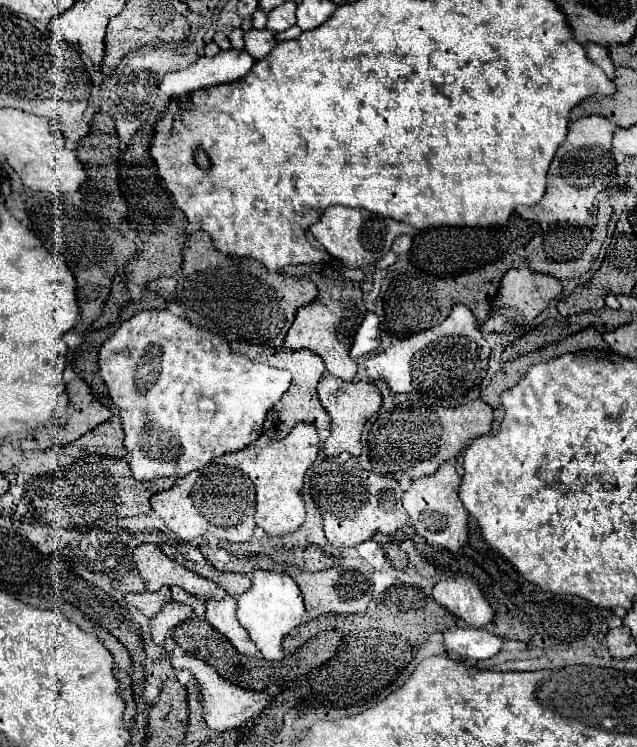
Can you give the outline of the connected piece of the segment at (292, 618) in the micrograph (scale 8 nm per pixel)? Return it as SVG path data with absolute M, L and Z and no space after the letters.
M256 571L252 587L242 593L238 599L238 623L250 633L252 641L256 643L258 651L262 651L264 659L280 661L282 653L282 639L302 623L304 619L304 599L294 583L294 579L286 573L272 573L272 571Z

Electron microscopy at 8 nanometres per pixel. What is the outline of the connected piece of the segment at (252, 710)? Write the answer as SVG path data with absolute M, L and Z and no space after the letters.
M170 639L170 647L172 647L172 667L188 669L198 679L202 687L202 697L214 699L214 707L210 707L210 727L224 727L220 731L228 731L230 727L244 727L252 717L256 717L266 707L270 707L274 697L262 695L262 691L242 691L242 687L234 687L234 683L226 683L226 679L222 679L222 675L218 675L218 671L214 671L214 667L210 667L208 663L202 663L192 655L178 653L178 647L172 639Z

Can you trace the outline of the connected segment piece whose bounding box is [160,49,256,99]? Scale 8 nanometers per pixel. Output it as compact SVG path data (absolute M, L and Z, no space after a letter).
M220 51L216 57L200 57L196 63L182 71L168 73L160 85L160 91L170 99L192 93L196 89L212 87L218 83L232 83L242 79L256 61L246 51Z

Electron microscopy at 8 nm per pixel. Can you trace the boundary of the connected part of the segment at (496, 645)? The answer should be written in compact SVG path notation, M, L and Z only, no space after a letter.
M454 627L454 629L444 631L444 643L448 651L456 651L462 657L490 659L502 649L504 637L484 631L484 629Z

